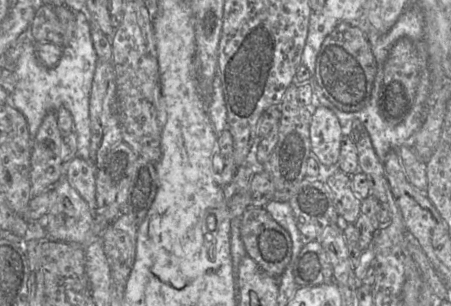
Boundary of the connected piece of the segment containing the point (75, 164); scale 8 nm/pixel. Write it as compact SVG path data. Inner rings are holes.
M78 155L65 164L64 178L88 203L94 212L96 208L96 167L90 160Z

